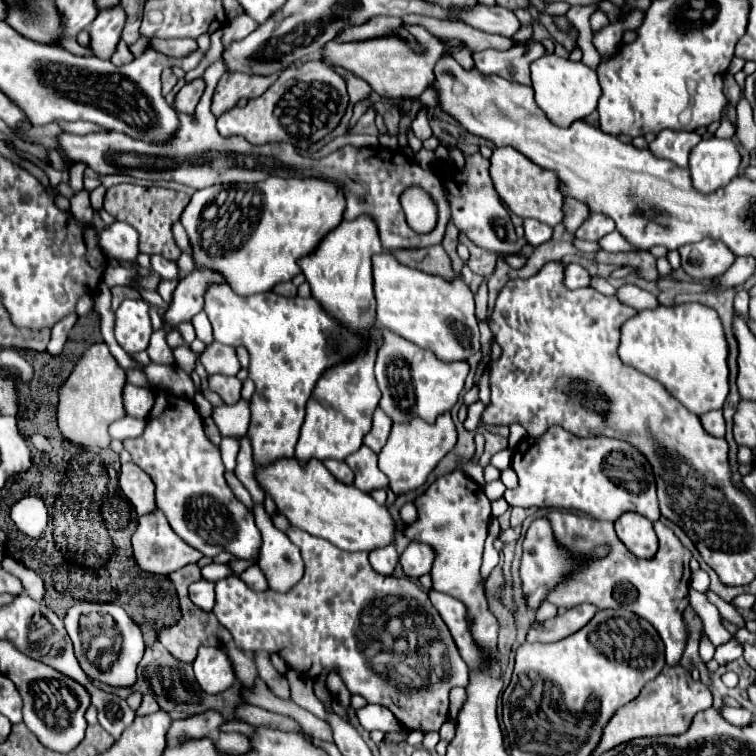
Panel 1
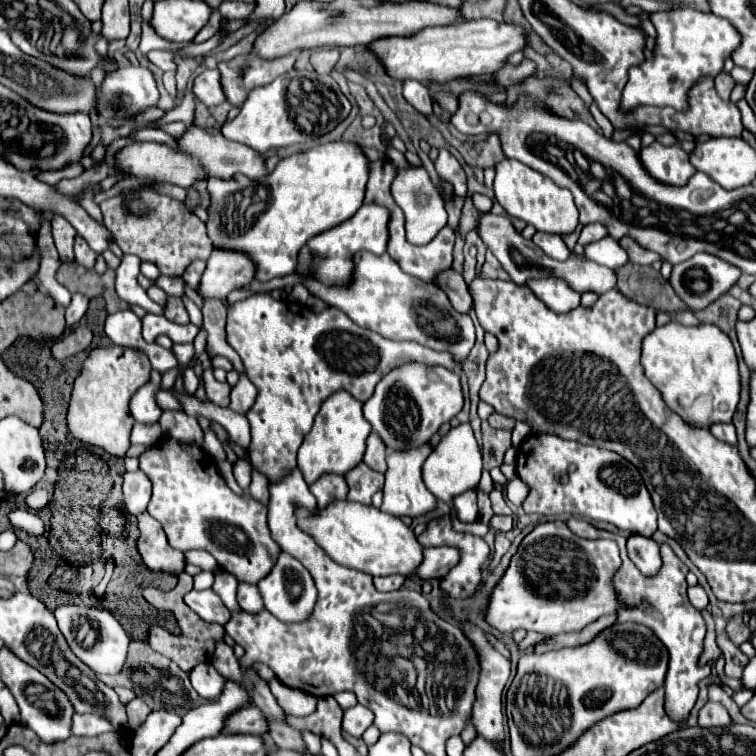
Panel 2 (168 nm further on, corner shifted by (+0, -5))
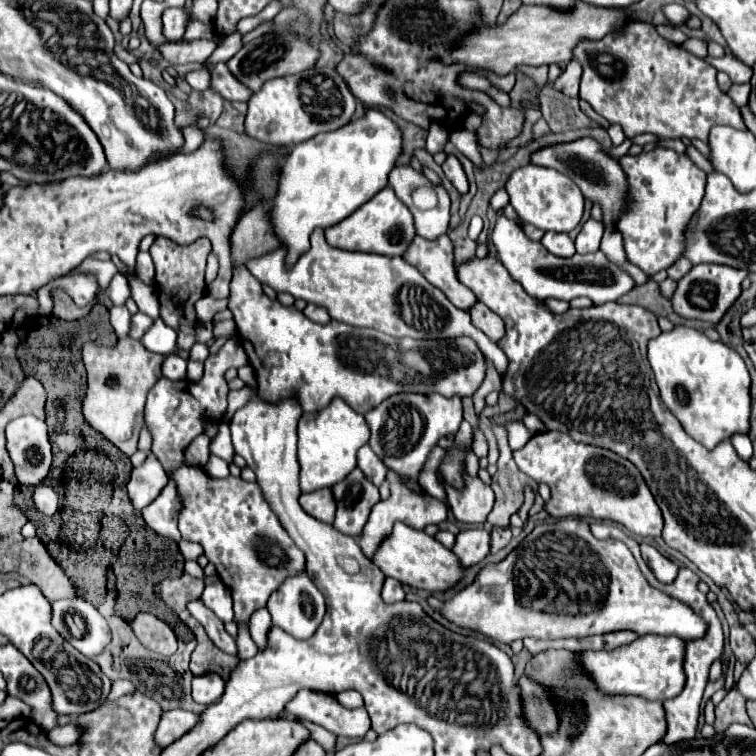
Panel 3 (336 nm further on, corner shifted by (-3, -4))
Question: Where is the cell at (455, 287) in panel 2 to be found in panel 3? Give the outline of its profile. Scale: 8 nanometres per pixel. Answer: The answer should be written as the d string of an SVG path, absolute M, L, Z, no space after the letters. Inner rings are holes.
M476 302L476 306L470 310L470 316L472 316L472 324L478 330L482 330L492 342L500 342L504 338L504 322L482 302Z

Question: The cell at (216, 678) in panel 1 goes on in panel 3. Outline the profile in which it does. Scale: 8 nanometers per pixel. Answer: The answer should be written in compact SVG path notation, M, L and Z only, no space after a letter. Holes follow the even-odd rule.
M204 674L192 680L192 700L198 704L214 704L224 694L224 680L218 674Z

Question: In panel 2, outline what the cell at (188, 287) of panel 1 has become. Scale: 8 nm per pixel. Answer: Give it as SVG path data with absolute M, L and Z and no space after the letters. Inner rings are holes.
M213 251L207 259L207 269L199 283L199 297L203 301L221 299L235 289L241 289L253 281L253 263L245 255L231 251Z

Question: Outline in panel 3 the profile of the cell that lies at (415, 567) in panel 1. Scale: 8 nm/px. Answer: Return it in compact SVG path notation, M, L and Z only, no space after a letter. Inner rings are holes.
M464 530L456 536L456 546L452 552L460 558L462 566L472 566L482 562L492 546L492 538L488 530Z

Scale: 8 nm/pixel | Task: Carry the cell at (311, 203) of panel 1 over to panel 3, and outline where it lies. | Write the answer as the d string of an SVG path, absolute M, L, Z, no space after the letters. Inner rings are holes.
M370 108L362 118L350 120L334 132L316 134L308 142L296 144L282 166L276 198L266 202L272 206L276 234L288 246L286 262L294 264L310 248L314 228L328 228L342 222L380 192L388 184L388 174L400 154L402 132L398 124L376 108Z

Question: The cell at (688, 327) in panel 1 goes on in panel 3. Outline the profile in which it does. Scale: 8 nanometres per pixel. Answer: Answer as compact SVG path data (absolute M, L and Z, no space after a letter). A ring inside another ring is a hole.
M676 326L648 342L648 360L664 406L704 448L714 450L734 434L750 432L750 376L736 350L722 342L712 342L706 334L694 328Z

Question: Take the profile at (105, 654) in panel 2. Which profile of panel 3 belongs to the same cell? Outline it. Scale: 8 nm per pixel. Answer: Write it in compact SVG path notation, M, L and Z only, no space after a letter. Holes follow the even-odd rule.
M72 598L66 600L66 610L74 610L76 614L80 614L80 618L84 618L86 624L86 634L82 638L74 638L64 622L64 614L52 614L52 626L78 650L82 652L86 658L94 658L96 654L100 654L104 650L104 646L110 642L110 630L106 620L102 618L102 614L86 600L82 598Z

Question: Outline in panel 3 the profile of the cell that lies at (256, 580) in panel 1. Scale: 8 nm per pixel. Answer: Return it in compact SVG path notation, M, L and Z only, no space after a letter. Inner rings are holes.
M258 610L256 614L252 614L252 622L250 622L250 636L254 640L254 644L258 646L258 650L264 650L268 644L268 632L272 628L272 620L268 610Z

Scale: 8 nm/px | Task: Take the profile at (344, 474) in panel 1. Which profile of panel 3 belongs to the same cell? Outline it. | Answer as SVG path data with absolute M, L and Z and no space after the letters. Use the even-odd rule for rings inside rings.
M316 490L312 494L300 494L300 506L304 508L306 514L310 514L312 518L316 518L324 524L334 522L336 504L332 502L330 490Z

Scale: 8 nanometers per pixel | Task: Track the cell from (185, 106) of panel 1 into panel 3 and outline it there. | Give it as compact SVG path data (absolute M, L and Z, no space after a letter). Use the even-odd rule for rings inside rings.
M218 62L212 70L212 88L230 102L248 102L254 94L248 86L238 82L232 72L228 70L226 62Z

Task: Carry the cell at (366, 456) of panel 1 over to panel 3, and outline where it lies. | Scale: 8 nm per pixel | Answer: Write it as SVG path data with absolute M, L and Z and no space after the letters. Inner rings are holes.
M356 468L344 482L332 486L332 494L336 500L334 528L356 538L368 522L372 506L380 502L378 488L364 478L360 468Z

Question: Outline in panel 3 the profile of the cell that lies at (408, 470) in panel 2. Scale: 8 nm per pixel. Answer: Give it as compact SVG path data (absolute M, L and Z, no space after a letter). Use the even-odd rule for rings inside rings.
M388 472L388 478L392 478L392 494L390 494L388 500L380 500L372 508L372 514L370 514L366 526L364 526L364 530L360 534L360 542L358 542L360 548L362 548L362 554L368 560L372 560L372 556L378 550L380 542L390 536L392 526L396 522L402 522L402 524L406 524L410 528L416 528L416 530L424 530L428 524L440 524L448 516L448 508L446 508L444 502L440 502L436 498L432 498L432 502L424 502L424 494L412 494L412 490L404 490L404 486L400 486L400 482L402 482L400 476Z

